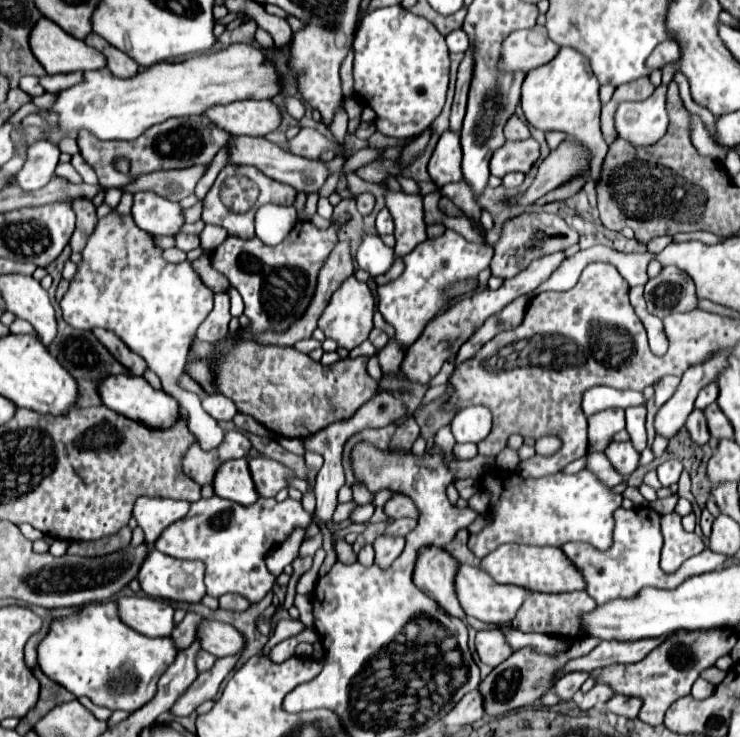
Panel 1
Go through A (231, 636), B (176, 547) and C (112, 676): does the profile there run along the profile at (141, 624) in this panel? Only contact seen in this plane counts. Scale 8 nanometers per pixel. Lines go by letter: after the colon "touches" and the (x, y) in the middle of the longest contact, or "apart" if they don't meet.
A: apart
B: apart
C: touches (135, 629)

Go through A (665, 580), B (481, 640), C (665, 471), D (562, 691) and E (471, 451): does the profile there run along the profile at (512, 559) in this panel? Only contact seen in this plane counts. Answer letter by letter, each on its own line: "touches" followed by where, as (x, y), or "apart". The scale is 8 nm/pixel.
A: touches (575, 567)
B: apart
C: apart
D: apart
E: apart

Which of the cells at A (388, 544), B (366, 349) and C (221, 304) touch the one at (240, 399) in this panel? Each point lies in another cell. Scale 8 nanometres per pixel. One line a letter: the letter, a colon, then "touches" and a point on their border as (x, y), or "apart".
A: apart
B: touches (358, 356)
C: touches (212, 342)

